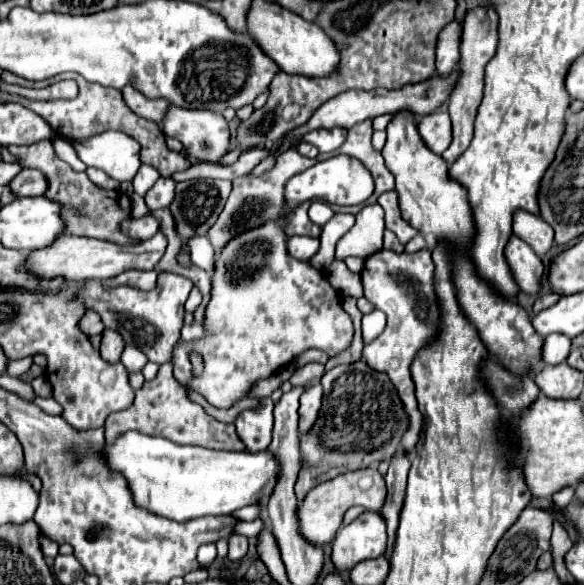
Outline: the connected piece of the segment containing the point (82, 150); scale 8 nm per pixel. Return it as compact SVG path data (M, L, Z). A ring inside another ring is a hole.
M107 131L87 141L73 141L71 145L77 149L77 155L87 167L101 169L119 183L133 181L141 167L141 145L119 131Z

